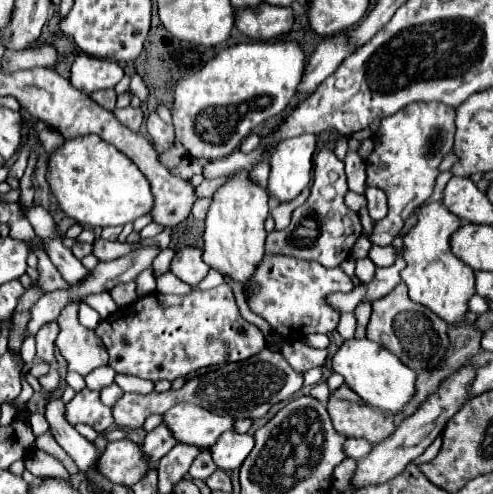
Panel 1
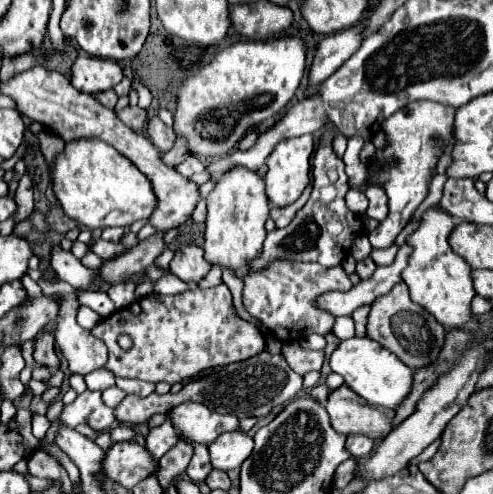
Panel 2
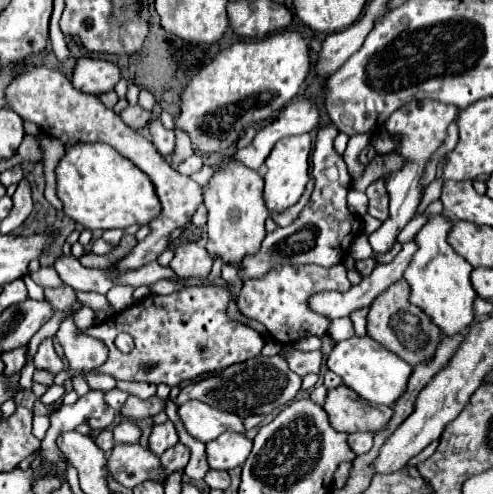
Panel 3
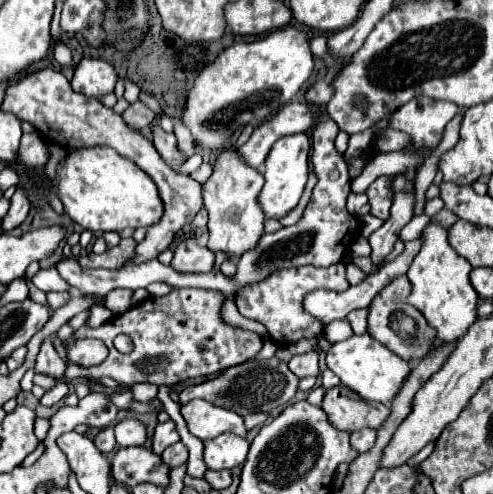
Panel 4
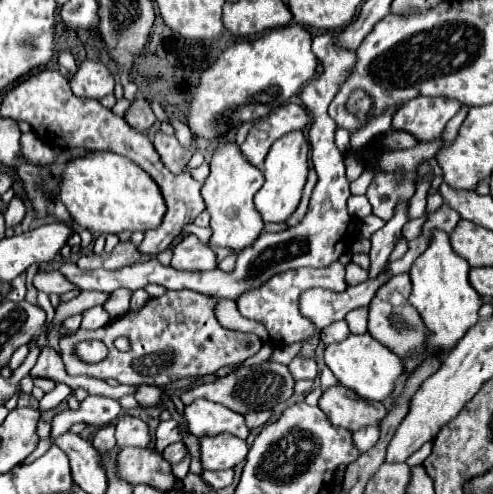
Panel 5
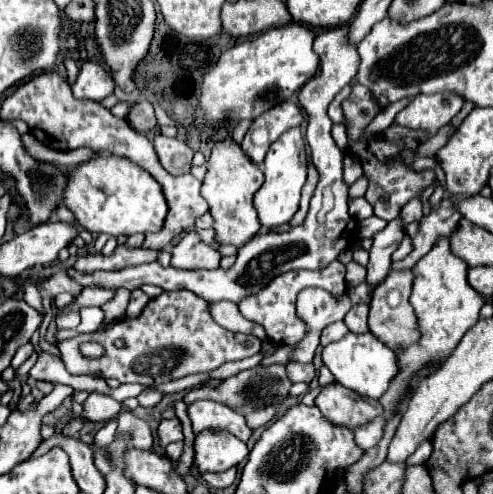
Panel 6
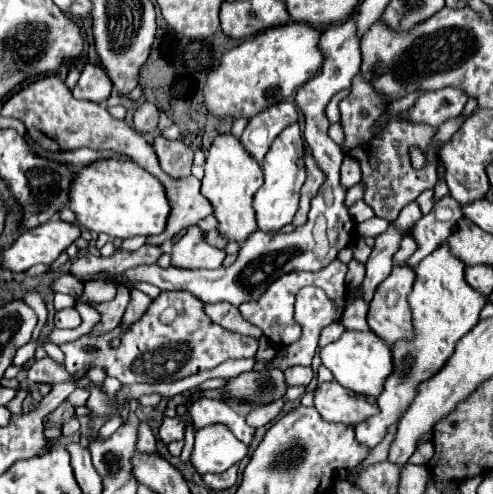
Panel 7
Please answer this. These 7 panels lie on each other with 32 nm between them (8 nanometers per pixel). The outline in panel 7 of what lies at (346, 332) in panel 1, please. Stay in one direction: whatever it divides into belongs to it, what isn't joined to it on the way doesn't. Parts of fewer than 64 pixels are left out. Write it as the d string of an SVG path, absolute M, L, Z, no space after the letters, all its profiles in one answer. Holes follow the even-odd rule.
M334 322L334 324L326 326L326 328L322 330L322 336L320 336L320 348L324 348L326 344L338 340L344 332L346 332L346 328L342 326L342 322Z

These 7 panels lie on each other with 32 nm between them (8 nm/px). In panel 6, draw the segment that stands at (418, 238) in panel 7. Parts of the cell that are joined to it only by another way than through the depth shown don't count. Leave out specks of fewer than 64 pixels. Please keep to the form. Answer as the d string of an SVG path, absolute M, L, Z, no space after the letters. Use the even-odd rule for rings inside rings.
M448 198L442 200L438 208L434 208L428 216L420 220L420 230L412 238L412 252L404 260L394 262L392 270L410 270L434 246L440 236L450 236L454 232L460 218L462 216L454 208L454 204Z

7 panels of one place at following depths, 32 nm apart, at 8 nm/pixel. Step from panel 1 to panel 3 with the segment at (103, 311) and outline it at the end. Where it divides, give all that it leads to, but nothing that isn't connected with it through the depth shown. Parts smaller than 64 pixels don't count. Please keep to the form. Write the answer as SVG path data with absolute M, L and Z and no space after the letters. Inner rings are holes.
M76 291L76 297L81 301L83 305L90 307L93 310L111 310L111 305L109 304L105 295L98 293L86 293L81 291Z

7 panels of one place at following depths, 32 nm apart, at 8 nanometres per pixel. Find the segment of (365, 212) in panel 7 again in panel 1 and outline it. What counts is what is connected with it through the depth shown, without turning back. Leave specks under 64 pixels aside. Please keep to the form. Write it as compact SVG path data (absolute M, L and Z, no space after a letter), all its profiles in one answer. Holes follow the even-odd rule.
M348 192L344 200L346 200L346 206L350 210L354 210L354 212L358 212L362 206L366 206L366 198L360 196L360 194L356 194L356 192Z

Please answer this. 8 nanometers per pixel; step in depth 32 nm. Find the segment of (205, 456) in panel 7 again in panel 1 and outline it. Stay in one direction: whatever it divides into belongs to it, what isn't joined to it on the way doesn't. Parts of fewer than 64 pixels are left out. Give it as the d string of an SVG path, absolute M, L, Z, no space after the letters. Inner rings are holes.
M228 430L210 448L210 452L212 452L212 458L218 464L218 468L236 470L242 466L242 462L252 452L252 448L254 448L254 436Z

